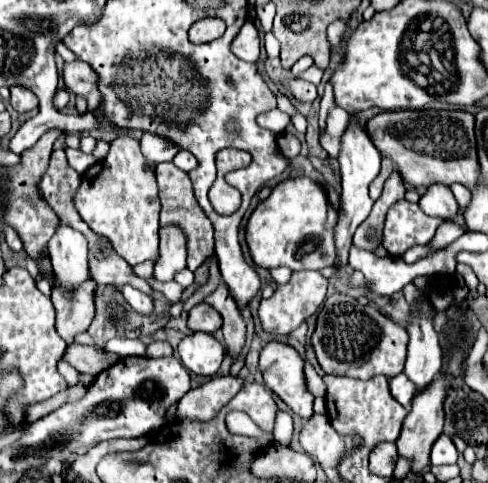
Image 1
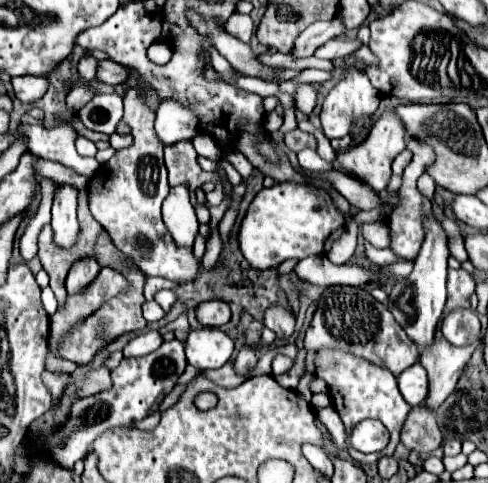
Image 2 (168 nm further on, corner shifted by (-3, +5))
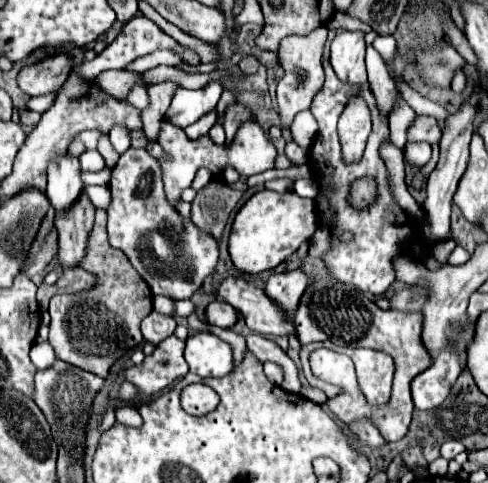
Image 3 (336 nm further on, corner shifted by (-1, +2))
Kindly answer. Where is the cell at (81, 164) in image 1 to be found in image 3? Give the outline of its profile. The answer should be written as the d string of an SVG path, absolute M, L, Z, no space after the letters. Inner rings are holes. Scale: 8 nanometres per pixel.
M122 125L112 127L112 131L108 133L108 137L110 137L110 141L112 141L112 145L114 145L114 149L118 153L124 153L130 147L130 135L128 133L130 131L126 127L122 127Z

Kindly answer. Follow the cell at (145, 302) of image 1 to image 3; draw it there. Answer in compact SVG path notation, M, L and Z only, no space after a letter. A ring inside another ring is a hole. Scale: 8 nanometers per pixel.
M154 311L142 321L144 341L152 343L152 345L158 345L162 339L172 335L174 329L176 329L174 317L166 317L166 315L160 315L160 313L154 313Z

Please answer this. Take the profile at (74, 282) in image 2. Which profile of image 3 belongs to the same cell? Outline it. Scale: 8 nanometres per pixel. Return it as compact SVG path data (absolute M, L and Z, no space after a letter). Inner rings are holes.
M80 193L78 201L56 215L56 229L60 235L58 241L58 257L64 269L76 267L78 261L86 253L86 237L94 223L94 205L86 193Z

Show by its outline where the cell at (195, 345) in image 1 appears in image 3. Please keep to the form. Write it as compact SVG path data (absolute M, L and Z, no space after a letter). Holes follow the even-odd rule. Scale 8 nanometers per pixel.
M210 331L192 333L184 351L190 373L200 377L224 377L234 369L232 347Z

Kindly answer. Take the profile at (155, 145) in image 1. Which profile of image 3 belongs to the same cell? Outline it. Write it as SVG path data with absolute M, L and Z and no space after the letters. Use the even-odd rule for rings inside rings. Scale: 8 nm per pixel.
M210 81L206 87L196 89L196 91L178 89L178 93L174 93L172 105L166 111L164 119L184 129L184 125L198 121L198 117L202 117L210 109L214 109L222 91L224 91L224 87L218 81Z

